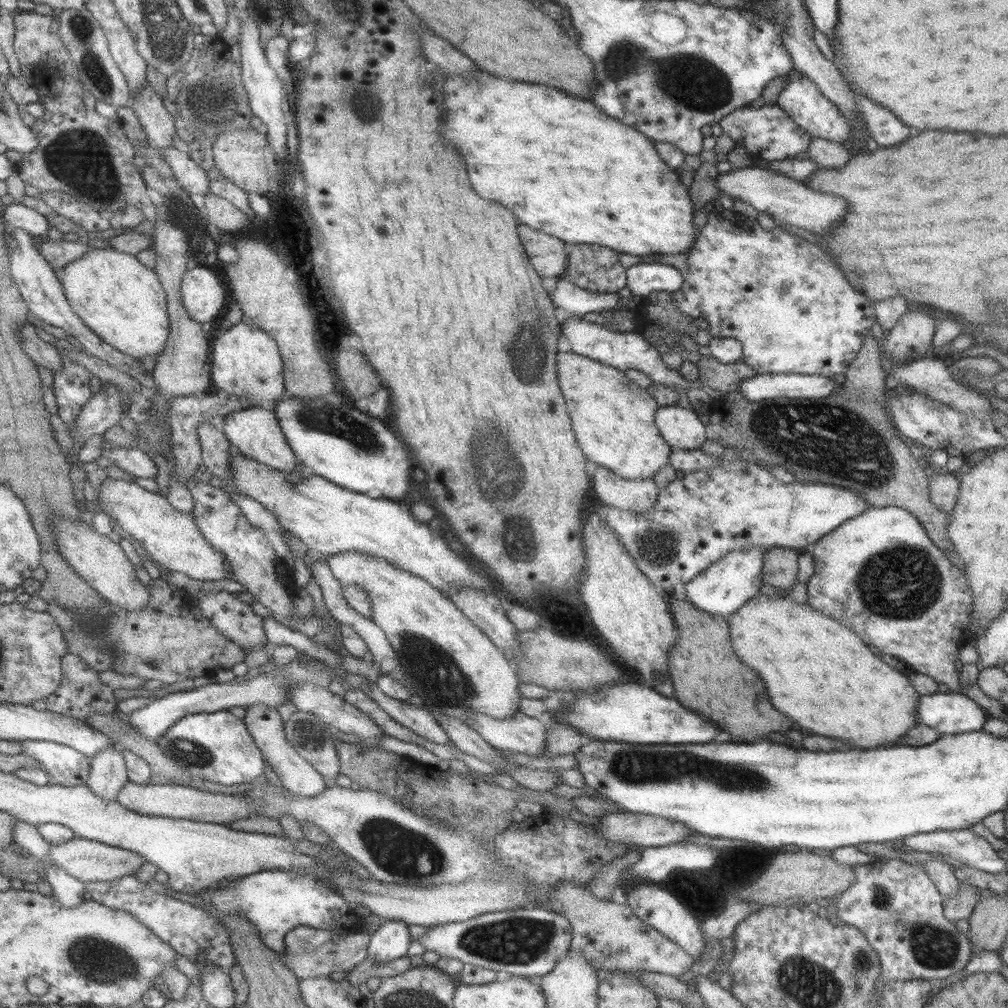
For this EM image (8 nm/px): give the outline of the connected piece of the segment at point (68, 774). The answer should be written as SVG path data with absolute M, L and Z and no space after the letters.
M25 740L19 742L21 745L21 753L39 761L47 772L51 774L51 778L55 784L63 787L71 787L78 785L85 785L85 780L89 776L90 760L77 750L56 744L55 742L48 742L43 740Z

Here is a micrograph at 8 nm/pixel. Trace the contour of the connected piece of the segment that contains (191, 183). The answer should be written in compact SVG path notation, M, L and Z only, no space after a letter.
M167 147L158 149L162 159L169 165L169 168L176 178L176 182L181 184L189 194L200 194L205 196L208 192L208 180L202 168L199 168L193 162L188 154L175 149L175 147Z

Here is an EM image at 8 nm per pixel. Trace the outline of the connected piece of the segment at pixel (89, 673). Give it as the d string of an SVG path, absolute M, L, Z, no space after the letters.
M65 653L60 662L61 678L58 687L44 698L45 710L71 716L87 724L87 716L91 712L111 713L116 707L116 699L110 687L103 685L97 677L98 671L89 668L78 656Z

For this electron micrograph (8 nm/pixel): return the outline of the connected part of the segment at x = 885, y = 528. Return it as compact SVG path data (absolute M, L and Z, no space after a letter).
M887 505L882 508L869 507L859 516L844 520L835 530L806 545L803 550L812 556L813 561L813 572L805 583L806 603L809 606L843 622L843 626L849 624L849 628L866 645L869 638L869 644L879 652L896 656L907 662L915 672L927 674L935 682L943 682L950 692L967 695L990 718L1005 720L1002 702L987 696L979 688L959 686L959 671L956 671L955 660L961 643L965 643L969 636L971 591L968 590L963 571L951 564L945 553L931 542L911 513Z

